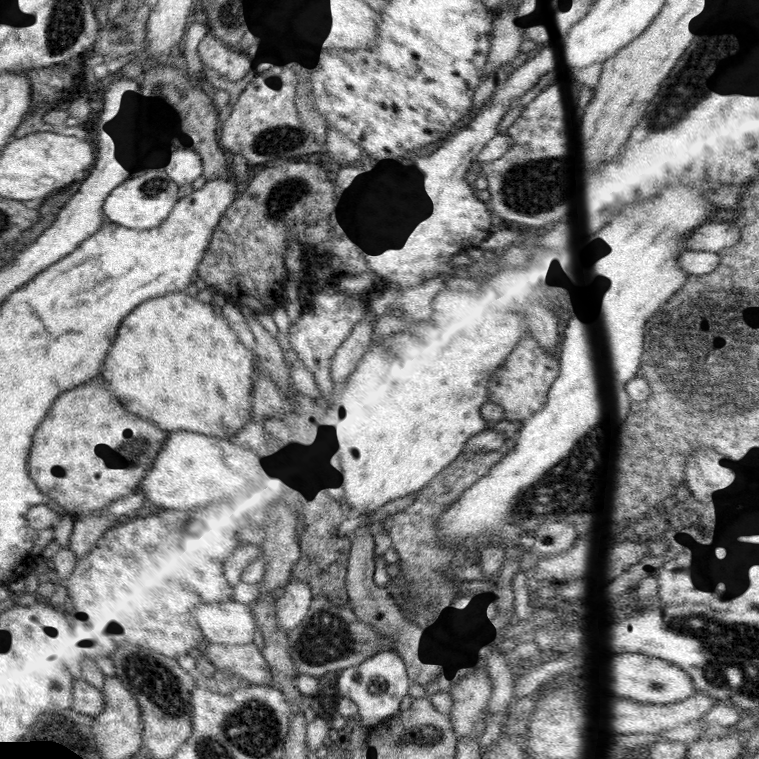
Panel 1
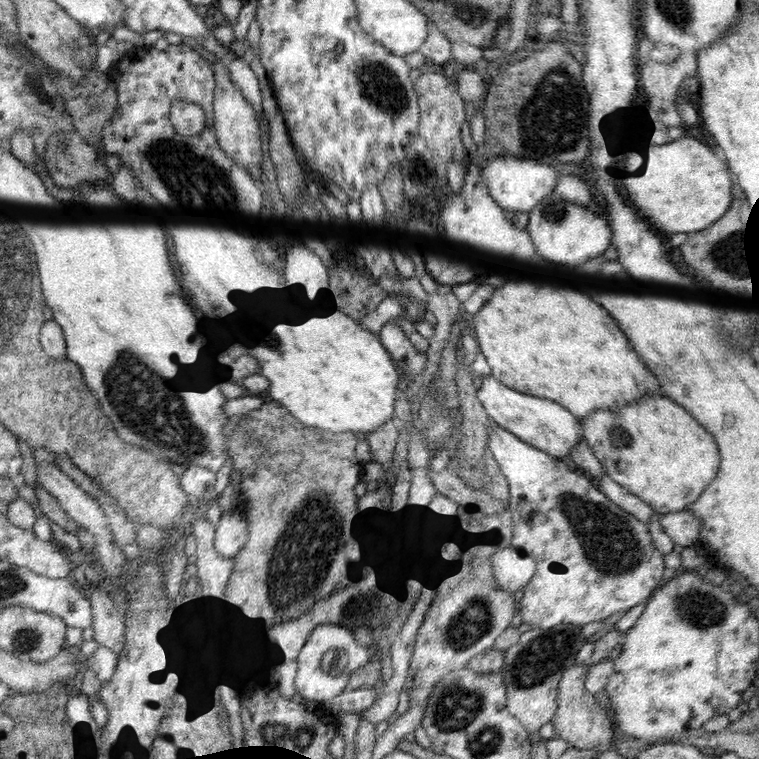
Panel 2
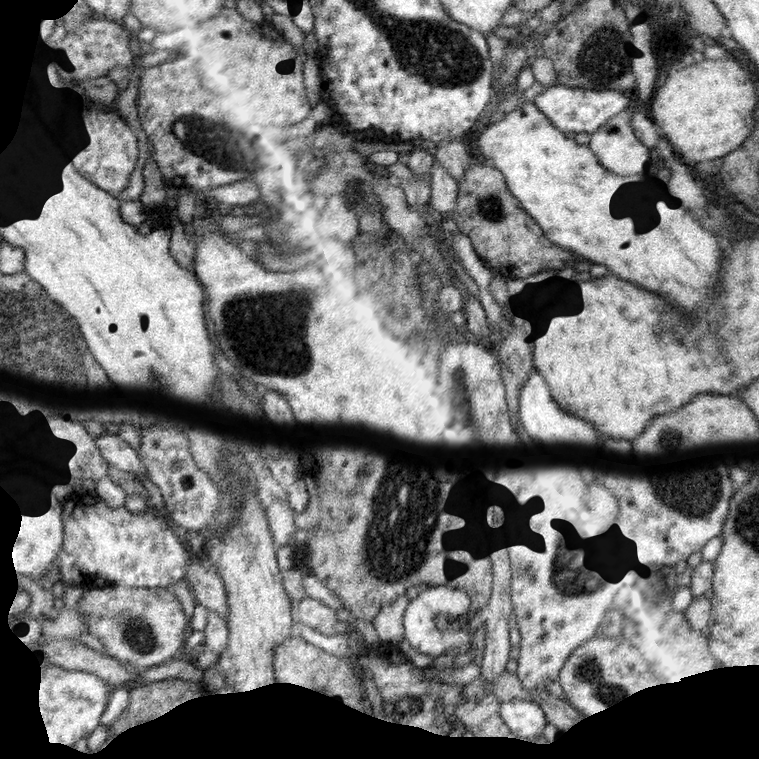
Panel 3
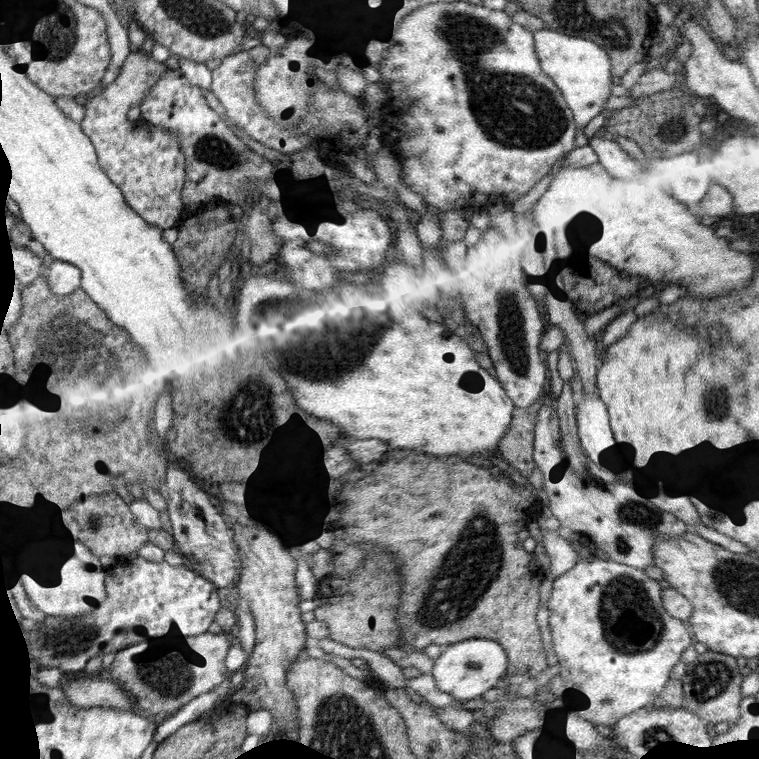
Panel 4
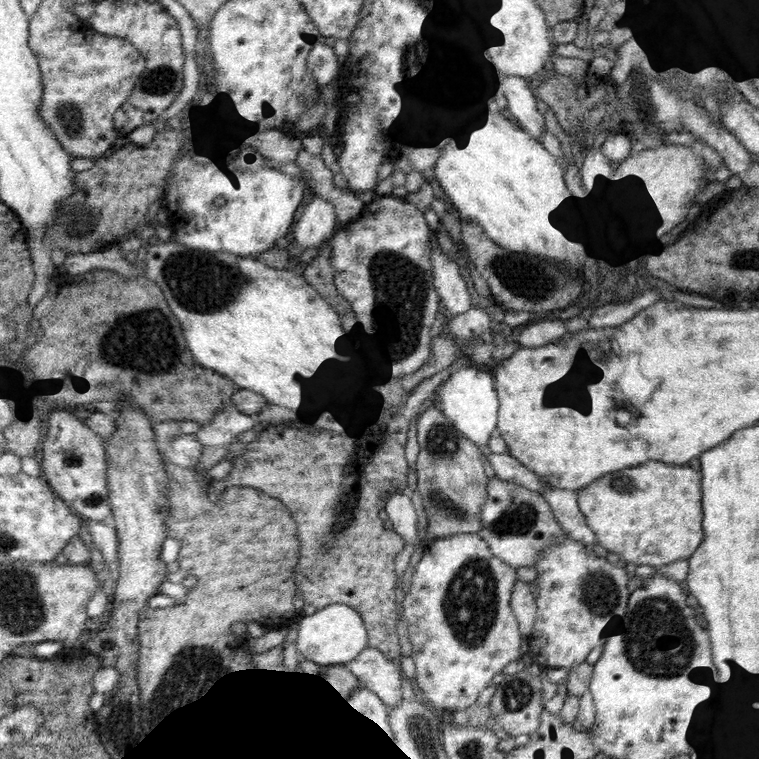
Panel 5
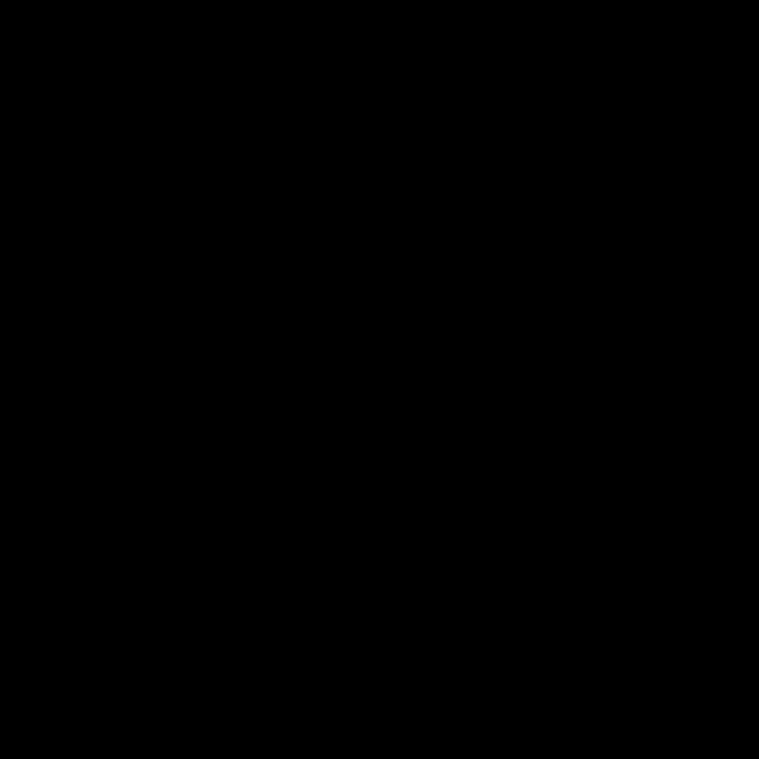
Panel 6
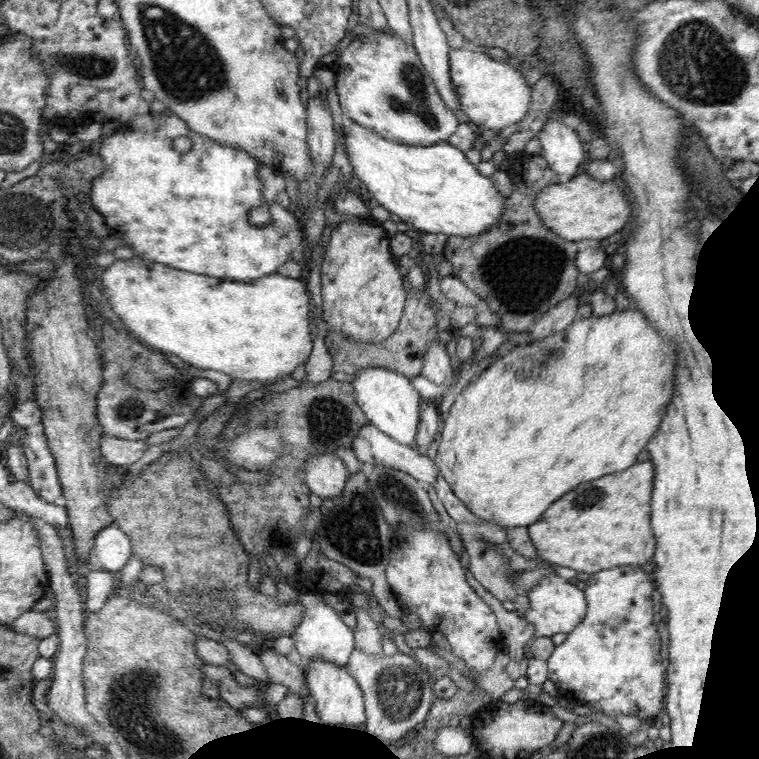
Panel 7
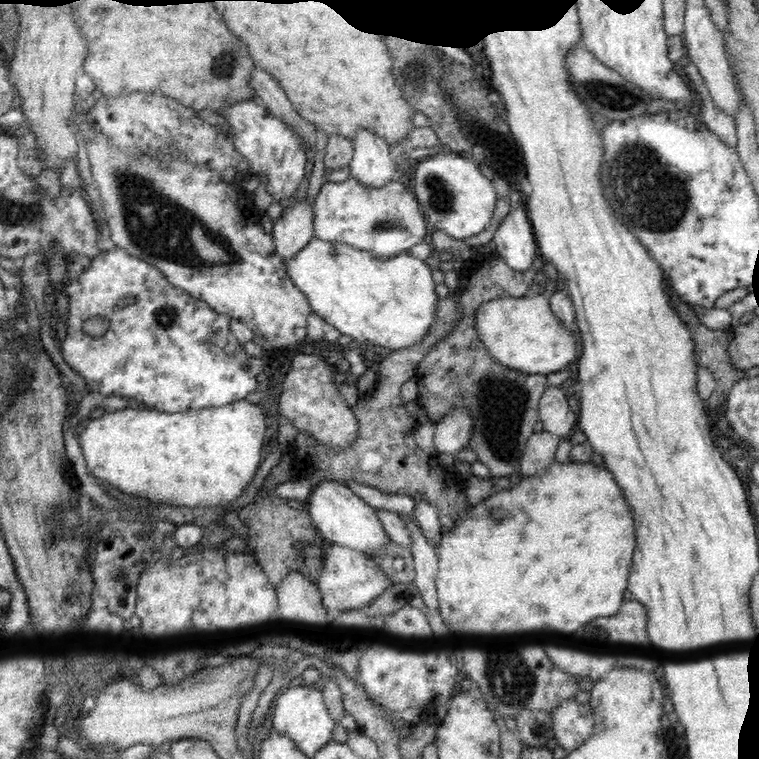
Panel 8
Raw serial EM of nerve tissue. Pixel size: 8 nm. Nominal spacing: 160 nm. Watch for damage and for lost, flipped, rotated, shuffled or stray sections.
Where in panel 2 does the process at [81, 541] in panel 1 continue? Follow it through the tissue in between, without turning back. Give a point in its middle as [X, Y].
[624, 501]

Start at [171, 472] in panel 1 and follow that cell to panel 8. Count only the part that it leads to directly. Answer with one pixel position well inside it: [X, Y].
[340, 515]

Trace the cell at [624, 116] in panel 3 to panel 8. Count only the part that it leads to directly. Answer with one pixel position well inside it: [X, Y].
[514, 242]

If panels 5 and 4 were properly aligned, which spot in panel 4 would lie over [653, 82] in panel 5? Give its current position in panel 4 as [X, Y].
[721, 105]

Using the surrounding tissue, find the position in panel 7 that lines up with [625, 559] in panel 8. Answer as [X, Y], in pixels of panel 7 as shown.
[638, 421]

